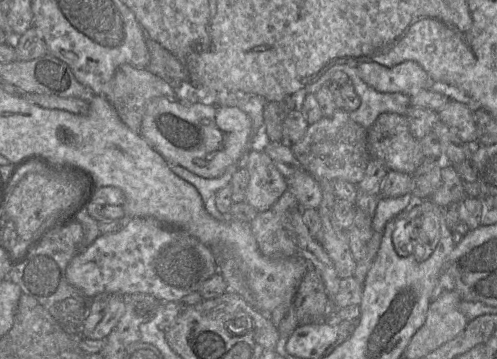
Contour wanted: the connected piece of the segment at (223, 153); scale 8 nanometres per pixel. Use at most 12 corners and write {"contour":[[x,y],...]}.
{"contour":[[154,98],[140,134],[207,179],[243,163],[251,119],[237,107]]}

